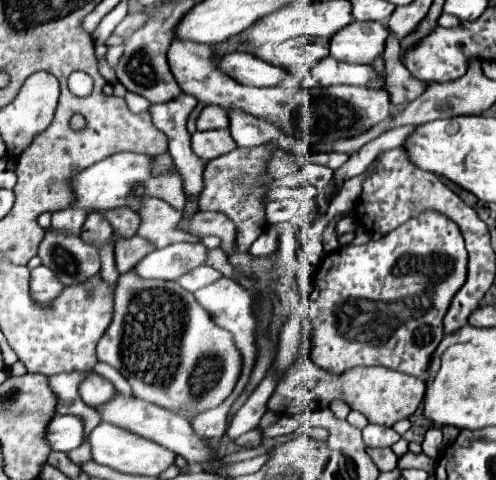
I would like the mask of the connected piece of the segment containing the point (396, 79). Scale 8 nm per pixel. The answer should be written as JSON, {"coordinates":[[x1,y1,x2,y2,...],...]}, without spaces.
{"coordinates":[[392,33,388,37,386,49,384,49,384,65,386,65,386,73,390,77,390,87,386,87,386,89,388,89,394,105,410,103,410,101,414,101,416,97,422,95,426,85,420,79,412,77,410,71,402,65,402,61,400,61,400,45,394,39]]}

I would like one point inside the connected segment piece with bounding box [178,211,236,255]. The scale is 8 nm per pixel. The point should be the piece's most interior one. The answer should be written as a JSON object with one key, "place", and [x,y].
{"place":[203,224]}

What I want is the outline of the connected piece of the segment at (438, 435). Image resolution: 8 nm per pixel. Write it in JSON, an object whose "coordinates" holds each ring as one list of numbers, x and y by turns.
{"coordinates":[[430,427,430,429,426,431,426,435,424,435,422,451,424,451,428,457,438,459,438,455,442,453,442,449,444,449,444,445,442,445,442,431]]}

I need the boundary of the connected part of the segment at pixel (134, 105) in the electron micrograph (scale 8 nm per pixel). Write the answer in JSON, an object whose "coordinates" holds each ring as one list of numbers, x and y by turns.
{"coordinates":[[126,93,124,99,126,99,126,105,128,105,130,109,134,109,134,113,140,113,140,111,144,111,144,109,150,107,150,103,148,103,144,97,134,95,134,93]]}

